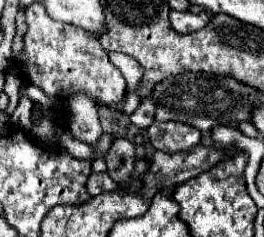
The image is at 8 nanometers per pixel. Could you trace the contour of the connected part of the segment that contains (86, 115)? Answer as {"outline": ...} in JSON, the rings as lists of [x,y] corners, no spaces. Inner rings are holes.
{"outline":[[[71,93],[67,99],[67,109],[71,113],[71,133],[75,139],[85,143],[95,143],[103,129],[99,123],[95,101],[87,93]]]}

